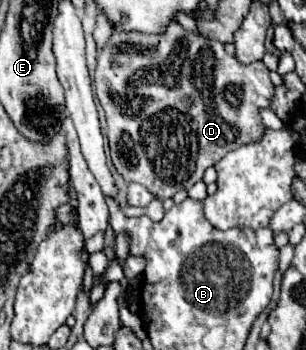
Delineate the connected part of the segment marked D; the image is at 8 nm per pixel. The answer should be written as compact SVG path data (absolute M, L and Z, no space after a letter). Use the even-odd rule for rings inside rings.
M176 21L168 23L166 31L156 35L120 31L114 27L110 39L98 53L94 85L106 113L110 155L116 171L126 181L144 185L158 199L170 199L176 191L190 189L202 179L204 171L218 163L226 153L244 143L256 141L264 129L258 109L268 107L270 97L274 95L268 67L264 67L262 61L242 65L224 51L220 41L192 33ZM130 93L140 97L140 109L130 109Z

